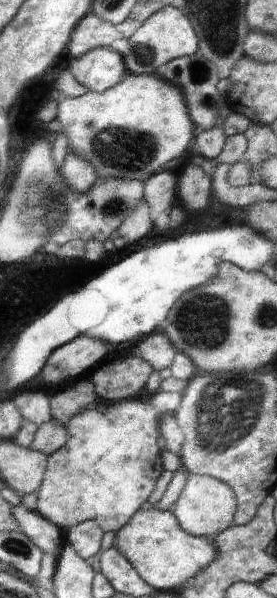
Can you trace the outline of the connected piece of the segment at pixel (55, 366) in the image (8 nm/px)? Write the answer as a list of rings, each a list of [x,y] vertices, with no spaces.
[[[90,336],[74,338],[72,342],[57,348],[48,356],[44,368],[39,372],[40,380],[38,380],[38,384],[42,384],[43,387],[45,386],[45,391],[49,392],[49,387],[51,386],[56,386],[60,389],[76,381],[78,378],[89,375],[99,364],[105,361],[109,346],[110,344],[104,344],[102,340],[94,340]]]

